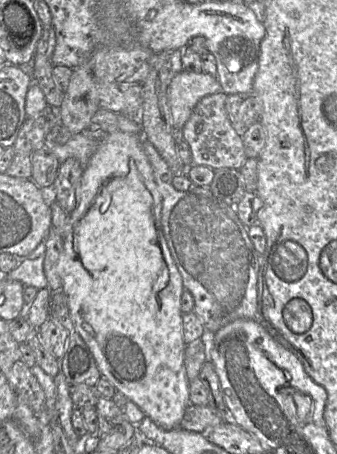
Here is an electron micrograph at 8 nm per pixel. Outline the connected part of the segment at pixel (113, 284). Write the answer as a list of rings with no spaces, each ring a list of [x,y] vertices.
[[[121,131],[106,133],[105,140],[90,158],[84,168],[79,185],[75,191],[74,209],[67,213],[63,233],[63,251],[60,253],[58,273],[62,279],[61,291],[64,293],[73,326],[89,348],[102,377],[114,388],[135,403],[144,414],[166,430],[178,426],[189,401],[189,384],[184,366],[186,344],[182,334],[181,295],[184,290],[182,277],[173,261],[161,224],[162,198],[156,185],[152,167],[142,146],[142,134],[129,134]]]

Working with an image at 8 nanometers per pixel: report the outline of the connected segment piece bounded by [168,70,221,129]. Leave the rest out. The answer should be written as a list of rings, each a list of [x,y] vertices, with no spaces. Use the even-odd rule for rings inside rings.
[[[180,71],[173,74],[168,100],[173,127],[182,129],[196,104],[205,96],[221,90],[219,81],[205,71]]]

